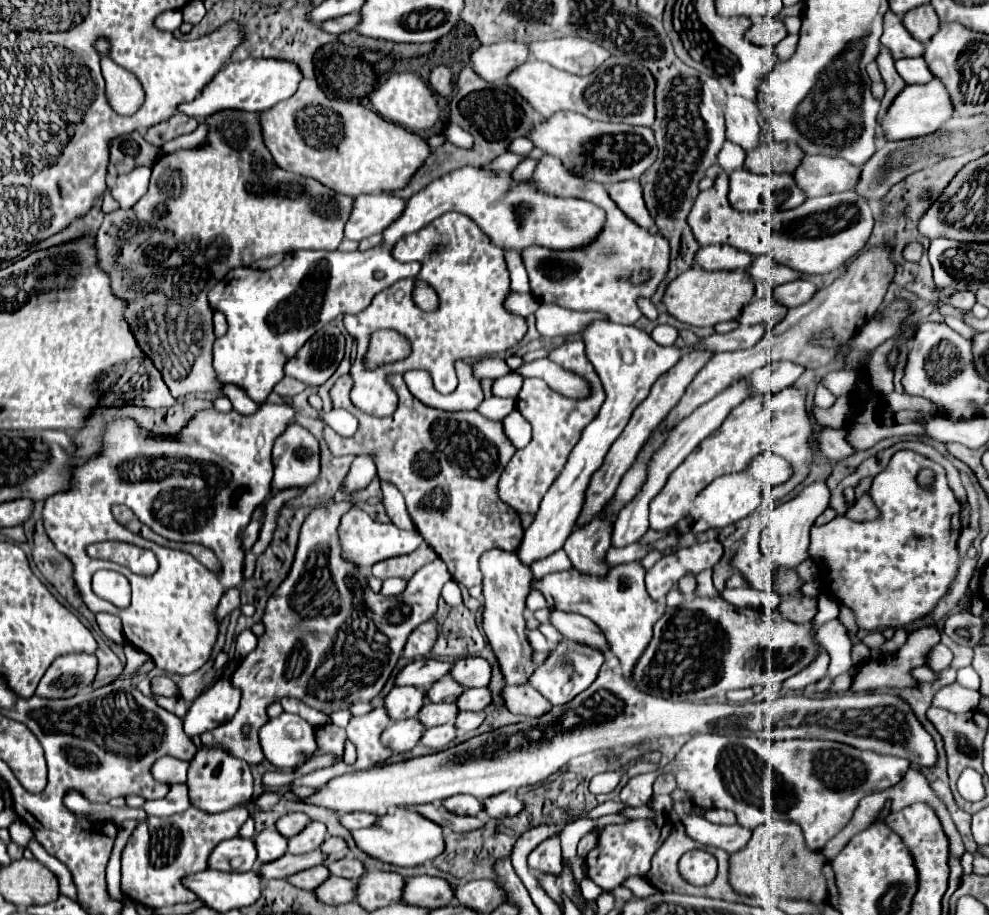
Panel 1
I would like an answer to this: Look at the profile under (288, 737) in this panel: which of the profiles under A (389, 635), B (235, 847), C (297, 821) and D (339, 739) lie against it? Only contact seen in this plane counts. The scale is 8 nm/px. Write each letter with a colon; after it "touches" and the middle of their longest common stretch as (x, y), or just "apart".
A: touches (258, 739)
B: apart
C: apart
D: touches (314, 743)

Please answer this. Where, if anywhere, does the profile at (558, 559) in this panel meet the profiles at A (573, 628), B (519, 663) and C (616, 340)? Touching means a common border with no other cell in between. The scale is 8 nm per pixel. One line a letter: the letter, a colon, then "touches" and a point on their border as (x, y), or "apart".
A: apart
B: touches (531, 573)
C: touches (545, 556)

